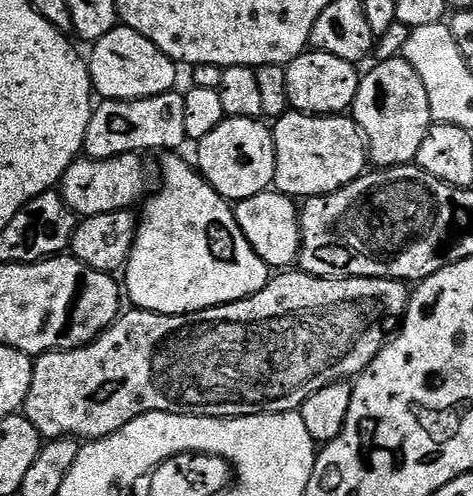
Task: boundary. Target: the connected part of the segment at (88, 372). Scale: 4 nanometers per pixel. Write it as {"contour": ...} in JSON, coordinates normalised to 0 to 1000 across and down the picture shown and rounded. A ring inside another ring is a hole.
{"contour":[[[600,544],[577,554],[554,585],[520,599],[518,605],[465,613],[457,621],[438,621],[425,629],[395,629],[391,637],[345,637],[332,629],[264,627],[247,637],[245,647],[199,690],[171,702],[150,702],[137,710],[95,710],[93,716],[74,720],[72,770],[63,770],[63,794],[55,794],[47,837],[80,865],[87,881],[101,887],[125,887],[129,879],[148,879],[184,891],[214,887],[218,879],[241,875],[258,867],[258,859],[283,851],[283,843],[319,831],[476,843],[550,839],[556,831],[622,831],[634,825],[638,810],[647,810],[655,794],[700,774],[751,762],[767,750],[770,742],[820,692],[825,673],[844,663],[854,643],[854,629],[863,621],[865,595],[865,575],[852,565],[757,560],[755,556],[738,556],[734,565],[687,565],[681,556],[658,556],[632,544]]]}

